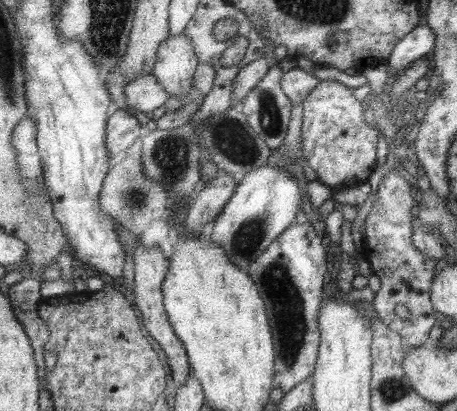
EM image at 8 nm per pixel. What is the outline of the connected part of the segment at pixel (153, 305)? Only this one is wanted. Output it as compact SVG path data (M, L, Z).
M141 244L133 251L133 287L129 292L133 303L137 304L138 312L141 313L141 321L145 324L145 329L154 341L161 344L161 349L168 354L169 369L173 370L173 383L181 386L185 380L189 379L191 367L188 365L187 350L183 343L175 335L172 324L168 321L167 311L164 309L164 285L165 276L168 275L168 261L157 246L150 246L147 249Z

